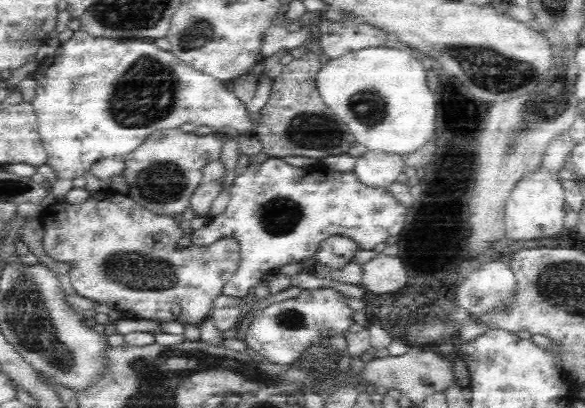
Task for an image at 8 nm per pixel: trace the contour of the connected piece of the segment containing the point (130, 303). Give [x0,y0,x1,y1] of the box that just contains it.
[40,193,240,326]

